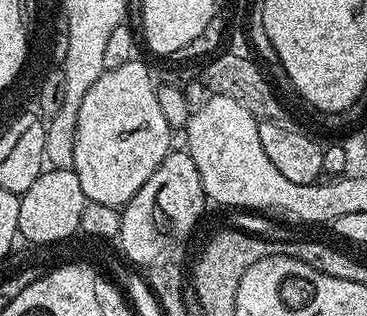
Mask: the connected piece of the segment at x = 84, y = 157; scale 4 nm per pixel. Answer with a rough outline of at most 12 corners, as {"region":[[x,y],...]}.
{"region":[[140,58],[78,106],[85,201],[123,209],[173,147]]}

